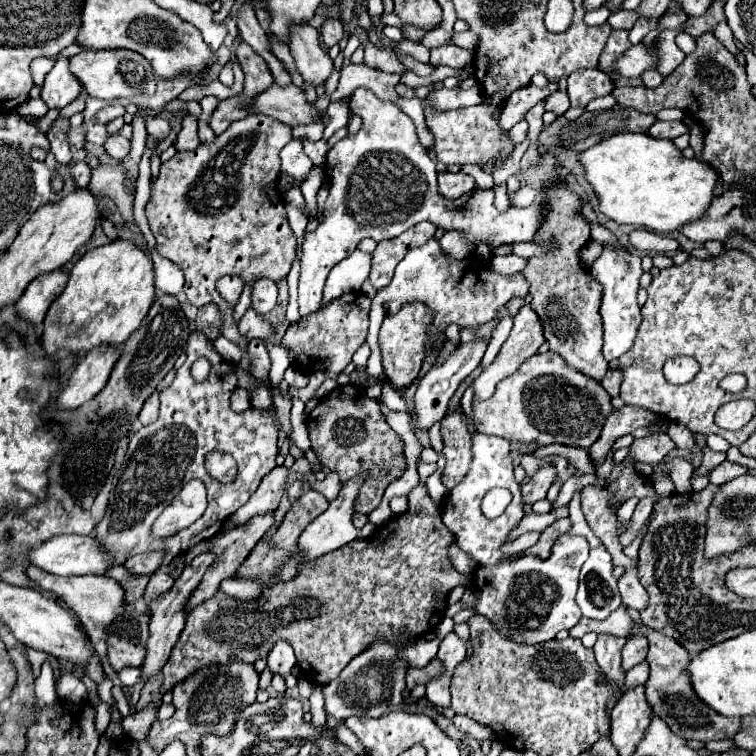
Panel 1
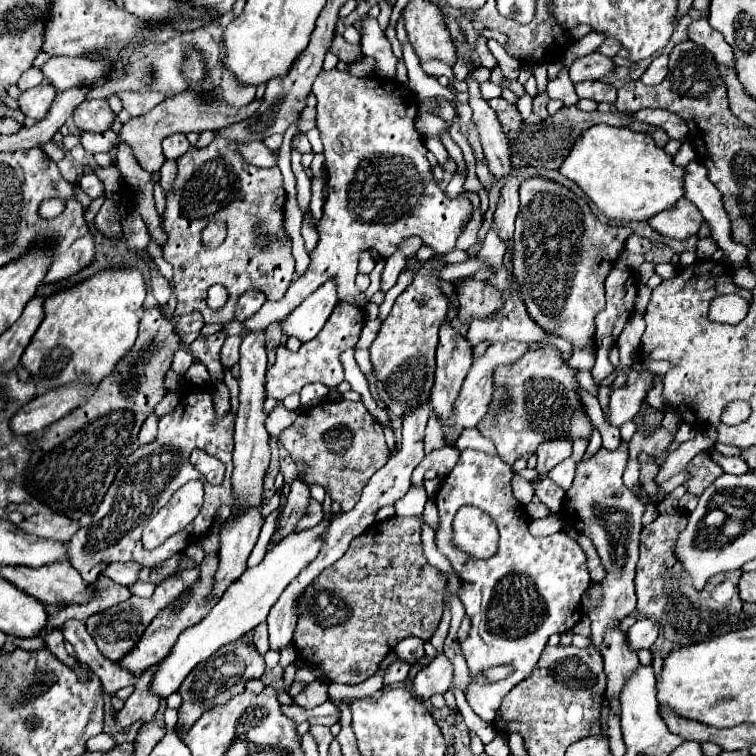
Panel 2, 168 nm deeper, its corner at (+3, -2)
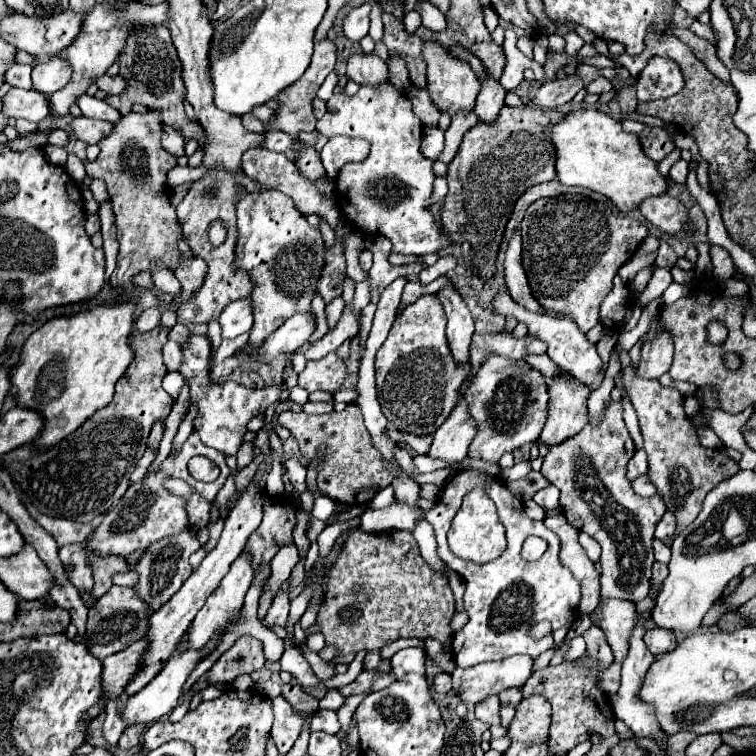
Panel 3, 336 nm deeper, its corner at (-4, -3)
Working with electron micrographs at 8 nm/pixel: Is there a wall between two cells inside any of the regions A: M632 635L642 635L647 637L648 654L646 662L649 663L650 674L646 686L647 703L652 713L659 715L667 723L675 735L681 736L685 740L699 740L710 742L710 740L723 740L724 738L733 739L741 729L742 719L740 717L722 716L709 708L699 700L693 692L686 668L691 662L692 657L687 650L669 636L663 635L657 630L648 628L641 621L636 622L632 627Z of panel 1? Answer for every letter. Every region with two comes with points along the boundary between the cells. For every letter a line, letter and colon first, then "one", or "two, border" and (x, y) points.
A: one

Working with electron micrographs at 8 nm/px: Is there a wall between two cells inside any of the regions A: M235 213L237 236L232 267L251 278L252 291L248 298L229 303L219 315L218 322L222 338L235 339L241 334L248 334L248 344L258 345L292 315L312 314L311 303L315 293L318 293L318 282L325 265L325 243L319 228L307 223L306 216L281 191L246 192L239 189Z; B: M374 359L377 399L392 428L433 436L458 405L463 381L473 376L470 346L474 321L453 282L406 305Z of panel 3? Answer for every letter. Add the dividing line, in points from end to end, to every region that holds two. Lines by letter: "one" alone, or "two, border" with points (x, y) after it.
A: two, border (248, 298), (247, 301), (251, 308), (253, 320), (248, 334)
B: two, border (436, 293), (447, 320), (445, 335), (450, 353), (458, 362), (469, 362)

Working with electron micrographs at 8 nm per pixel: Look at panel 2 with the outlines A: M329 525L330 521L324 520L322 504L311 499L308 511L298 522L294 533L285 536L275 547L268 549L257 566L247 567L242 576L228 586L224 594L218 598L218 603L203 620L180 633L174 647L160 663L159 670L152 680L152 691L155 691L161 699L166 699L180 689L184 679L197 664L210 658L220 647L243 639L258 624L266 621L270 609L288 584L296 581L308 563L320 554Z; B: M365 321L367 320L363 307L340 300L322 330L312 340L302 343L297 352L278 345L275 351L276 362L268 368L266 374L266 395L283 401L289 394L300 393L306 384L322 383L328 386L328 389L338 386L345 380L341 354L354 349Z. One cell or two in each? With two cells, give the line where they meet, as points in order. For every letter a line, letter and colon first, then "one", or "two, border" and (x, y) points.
A: two, border (323, 519), (320, 519), (310, 527), (295, 531)
B: one

